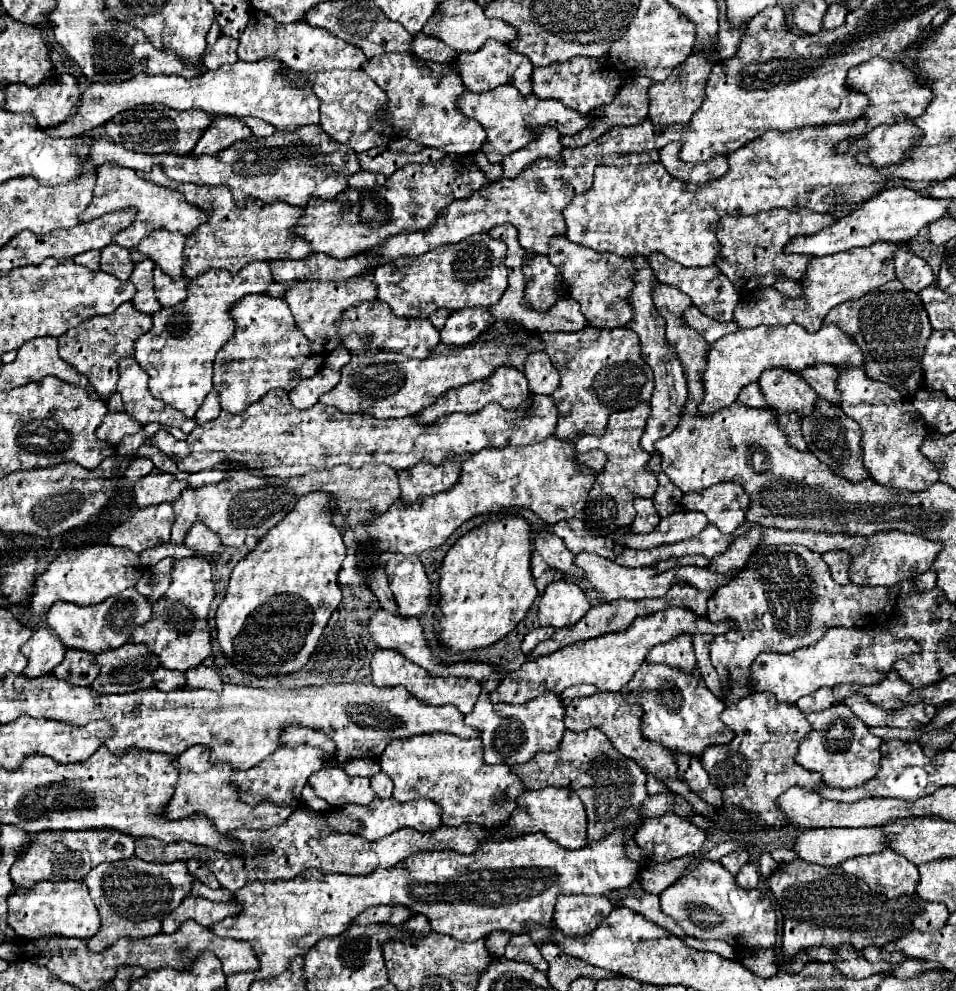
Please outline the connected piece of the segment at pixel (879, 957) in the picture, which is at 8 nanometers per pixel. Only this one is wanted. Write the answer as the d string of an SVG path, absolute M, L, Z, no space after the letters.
M868 946L868 950L864 950L862 952L866 958L868 958L868 962L892 962L892 964L896 964L896 962L904 962L904 960L908 960L908 958L904 958L904 954L888 954L888 952L884 952L882 948L878 948L878 946Z

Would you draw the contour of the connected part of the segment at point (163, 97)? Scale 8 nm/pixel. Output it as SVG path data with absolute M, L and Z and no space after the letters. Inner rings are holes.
M266 58L260 62L234 62L224 64L218 70L208 70L200 78L182 78L176 74L170 76L150 76L138 74L120 84L90 84L82 96L80 106L72 112L66 122L48 128L46 132L52 138L70 138L80 136L86 130L104 126L116 114L130 110L140 104L164 104L172 110L204 110L210 114L226 114L226 116L256 116L272 124L276 130L294 132L306 124L318 124L320 100L312 94L310 86L296 88L282 76L282 66L276 66L276 60Z

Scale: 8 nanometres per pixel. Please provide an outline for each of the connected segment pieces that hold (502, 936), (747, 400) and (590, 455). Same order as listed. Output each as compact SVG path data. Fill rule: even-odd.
M494 932L494 934L490 934L490 936L486 938L486 948L488 948L488 952L490 952L492 956L504 956L504 948L506 948L510 936L512 936L512 934L508 934L508 932Z
M756 382L744 386L744 390L738 396L738 402L744 406L750 406L750 408L764 408L764 410L768 408L768 404L764 402L764 396L760 394L760 388L756 386Z
M594 449L586 453L574 452L574 454L576 454L576 460L578 460L580 464L588 466L588 468L590 468L592 472L596 472L596 474L602 472L602 468L604 468L604 464L606 464L606 460L608 460L608 456L599 449Z

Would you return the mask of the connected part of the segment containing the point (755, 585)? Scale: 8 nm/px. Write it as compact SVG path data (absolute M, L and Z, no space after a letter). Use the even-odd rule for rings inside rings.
M760 546L756 554L748 560L744 570L732 578L732 582L720 586L708 600L708 614L706 618L710 622L722 622L722 620L734 620L738 626L734 626L728 634L716 636L716 640L710 644L710 658L712 664L722 680L722 702L730 706L732 702L738 702L744 698L752 688L748 686L748 672L752 662L762 652L792 652L796 648L808 646L828 628L852 628L852 626L870 626L878 620L880 612L884 610L888 602L888 588L882 586L856 586L848 584L842 586L832 580L828 564L822 560L818 552L812 552L804 546Z

